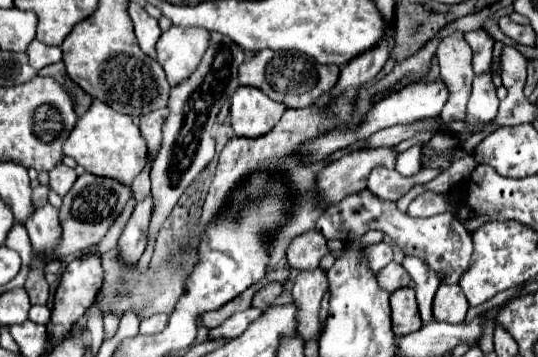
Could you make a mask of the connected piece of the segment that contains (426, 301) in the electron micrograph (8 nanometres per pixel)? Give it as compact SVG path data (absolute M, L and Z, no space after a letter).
M405 255L403 267L415 281L415 293L417 293L421 319L423 319L423 323L429 323L433 319L431 303L433 303L433 295L439 287L439 277L435 275L435 271L431 271L427 267L427 263L423 263L423 259L413 259L411 255Z

